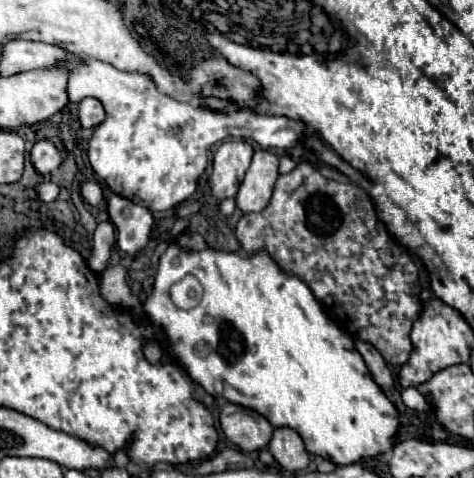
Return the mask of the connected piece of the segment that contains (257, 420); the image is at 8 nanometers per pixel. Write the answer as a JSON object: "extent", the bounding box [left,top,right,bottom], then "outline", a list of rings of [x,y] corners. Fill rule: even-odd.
{"extent":[220,403,272,451],"outline":[[[226,403],[220,411],[220,427],[228,441],[232,441],[242,451],[264,449],[272,439],[272,425],[254,409]]]}

